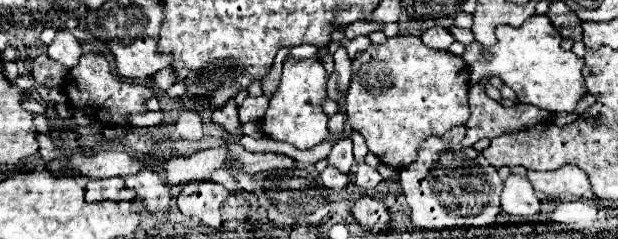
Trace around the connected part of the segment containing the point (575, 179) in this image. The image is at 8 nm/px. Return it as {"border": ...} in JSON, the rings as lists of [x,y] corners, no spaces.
{"border":[[[563,166],[561,170],[553,170],[553,172],[529,170],[527,178],[533,184],[535,192],[541,194],[539,198],[543,202],[555,202],[559,200],[559,194],[573,194],[579,198],[591,188],[587,174],[577,166]]]}

